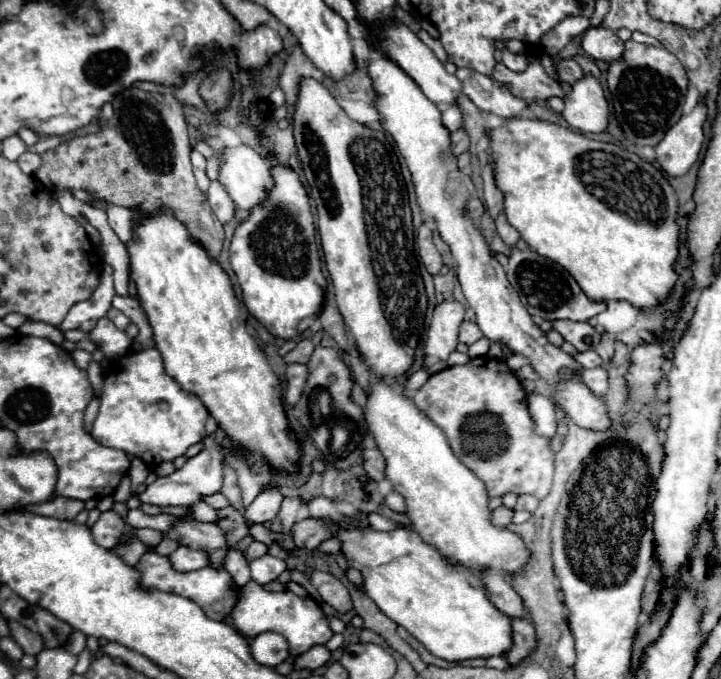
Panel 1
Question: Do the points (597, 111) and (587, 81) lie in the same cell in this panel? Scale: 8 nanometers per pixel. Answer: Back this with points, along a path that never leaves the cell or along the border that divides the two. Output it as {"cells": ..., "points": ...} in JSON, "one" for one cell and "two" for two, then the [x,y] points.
{"cells":"one","points":[[582,99]]}

